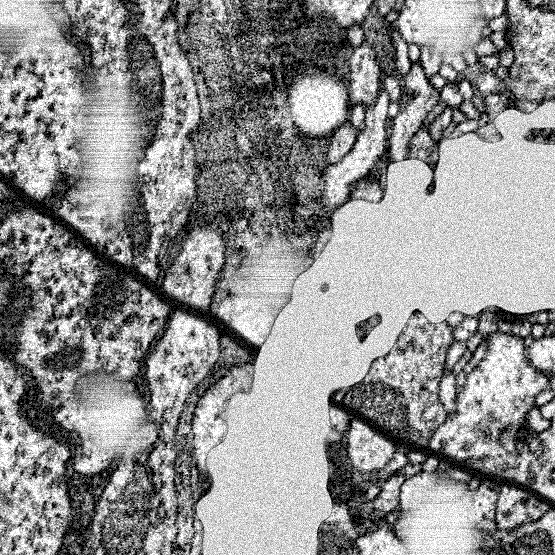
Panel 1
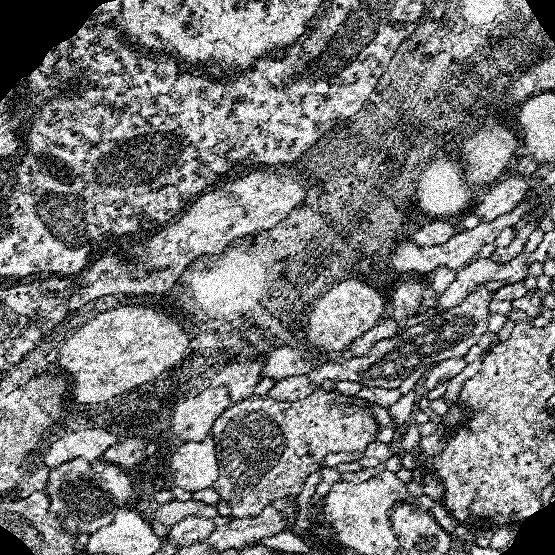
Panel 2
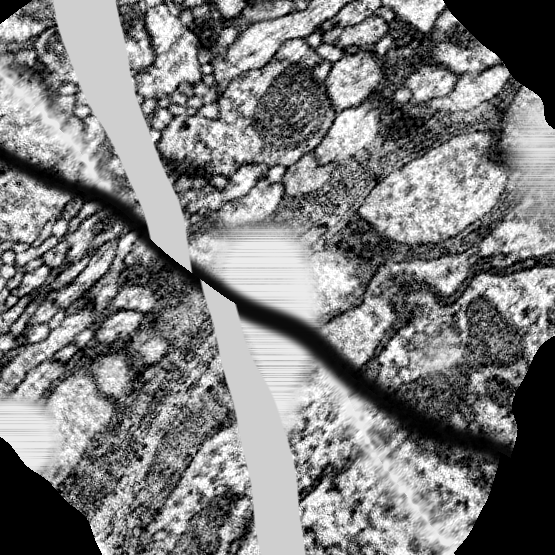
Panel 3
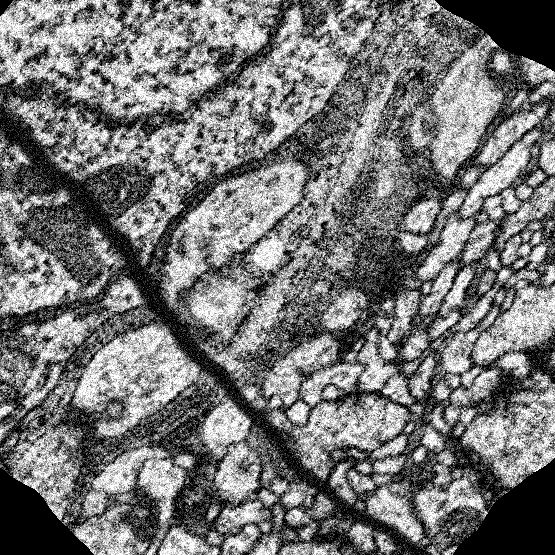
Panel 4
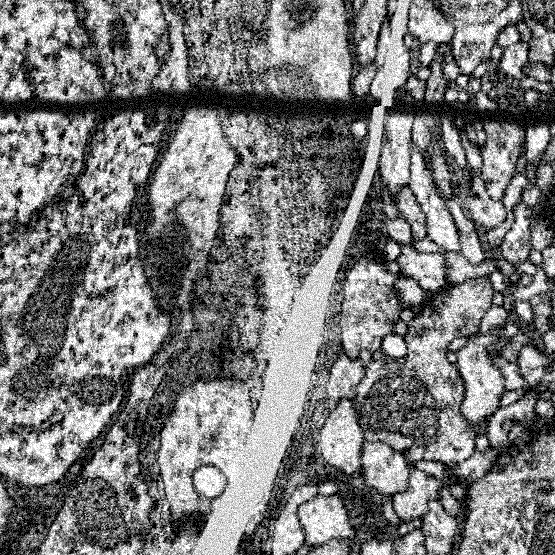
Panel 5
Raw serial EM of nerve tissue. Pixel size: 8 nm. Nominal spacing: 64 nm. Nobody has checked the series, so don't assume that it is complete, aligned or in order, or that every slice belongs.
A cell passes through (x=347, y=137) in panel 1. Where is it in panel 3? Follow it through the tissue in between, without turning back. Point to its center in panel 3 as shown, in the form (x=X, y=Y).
(x=114, y=328)

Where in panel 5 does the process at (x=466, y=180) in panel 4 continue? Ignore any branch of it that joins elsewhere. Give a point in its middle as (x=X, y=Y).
(x=365, y=78)

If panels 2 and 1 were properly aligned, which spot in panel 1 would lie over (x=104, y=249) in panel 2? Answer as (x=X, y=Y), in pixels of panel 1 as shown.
(x=148, y=376)

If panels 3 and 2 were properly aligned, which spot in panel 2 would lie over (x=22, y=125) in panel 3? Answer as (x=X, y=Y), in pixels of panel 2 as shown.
(x=489, y=476)

